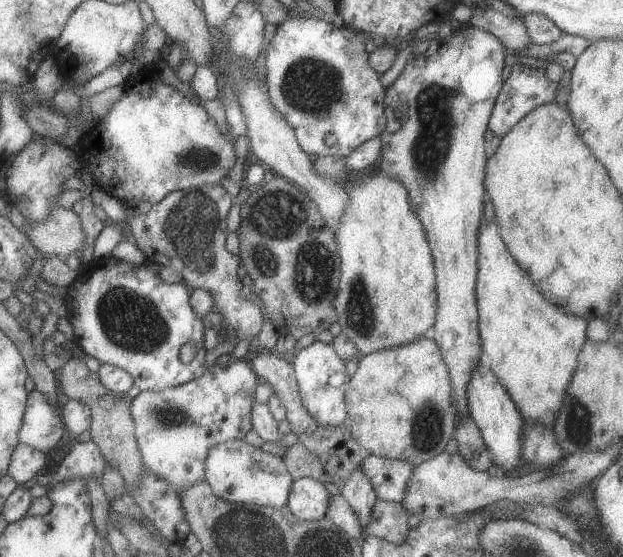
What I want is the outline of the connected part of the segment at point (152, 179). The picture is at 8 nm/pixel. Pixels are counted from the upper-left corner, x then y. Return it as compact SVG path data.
M148 65L146 67L142 67L142 69L140 69L139 72L137 72L135 75L133 75L132 77L127 77L125 79L125 81L122 83L122 87L123 87L123 96L117 101L114 102L112 104L112 107L110 108L110 111L106 114L107 116L105 117L105 119L102 122L93 122L93 128L86 134L82 135L79 140L78 140L78 153L80 153L81 155L81 162L82 162L82 168L80 169L80 174L82 169L86 169L88 172L90 172L93 176L93 180L94 183L96 184L100 184L109 194L115 195L124 206L131 206L132 208L136 209L136 206L139 203L142 203L142 201L148 201L148 203L155 204L158 203L167 193L173 192L173 191L182 191L185 190L186 188L193 188L193 187L198 187L204 184L208 184L211 186L220 186L220 182L222 181L222 179L224 179L224 176L227 175L228 173L228 169L230 169L230 167L232 167L233 163L234 163L234 146L232 143L230 143L230 140L226 138L226 136L224 136L223 134L220 133L220 130L218 128L218 125L216 124L216 122L214 122L214 120L208 116L208 114L206 114L206 111L204 109L202 109L202 105L198 106L198 104L196 104L194 101L190 101L188 100L188 98L184 97L184 95L182 93L179 93L176 89L173 89L172 87L169 87L167 85L164 85L160 82L160 80L157 77L157 69L155 71L155 67L154 65Z

